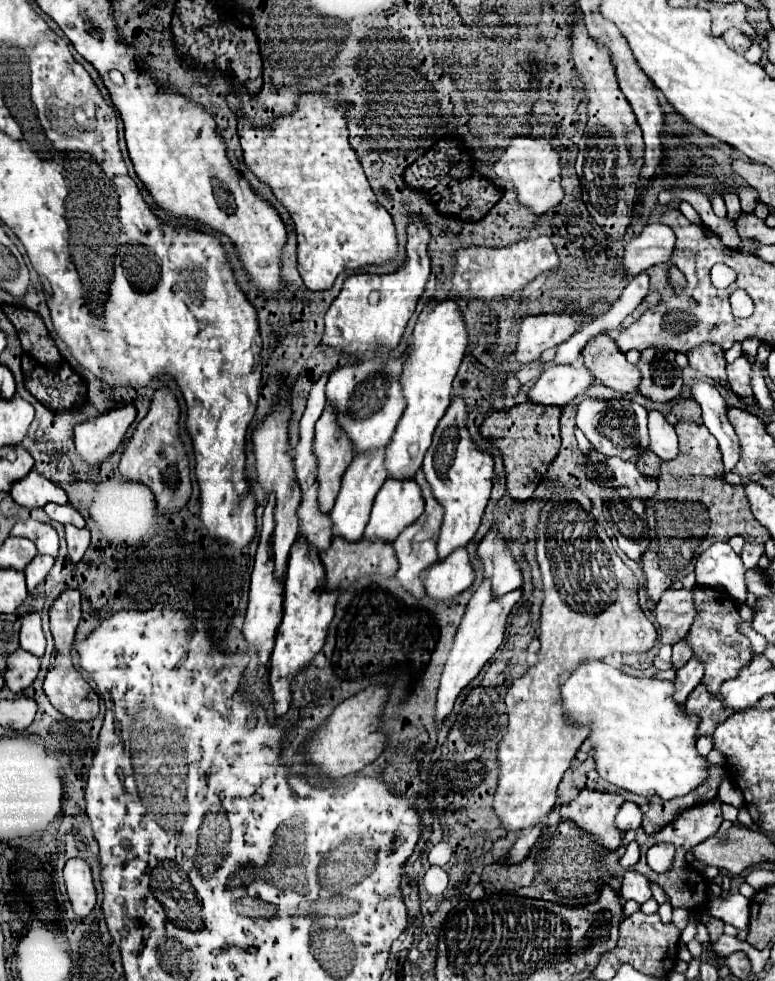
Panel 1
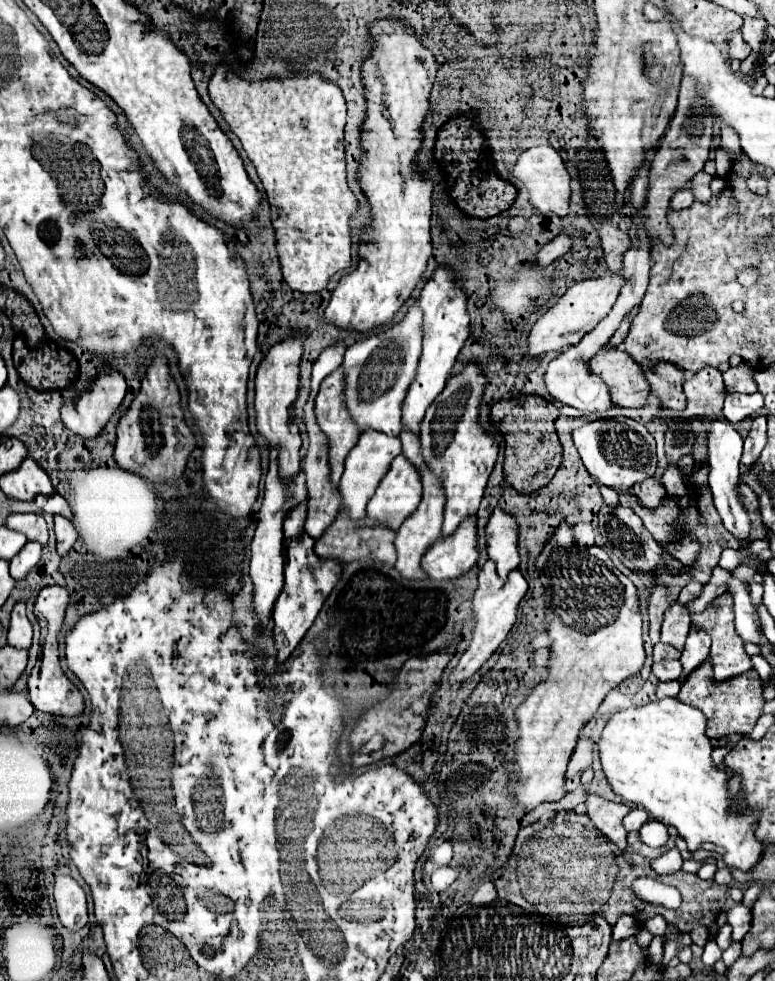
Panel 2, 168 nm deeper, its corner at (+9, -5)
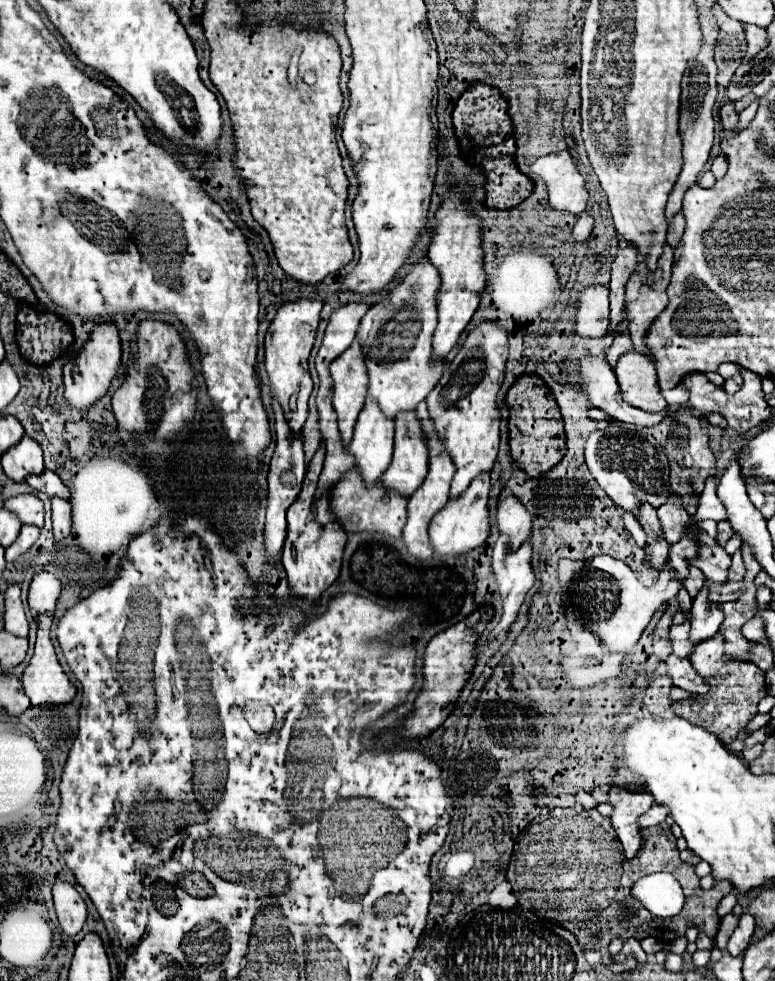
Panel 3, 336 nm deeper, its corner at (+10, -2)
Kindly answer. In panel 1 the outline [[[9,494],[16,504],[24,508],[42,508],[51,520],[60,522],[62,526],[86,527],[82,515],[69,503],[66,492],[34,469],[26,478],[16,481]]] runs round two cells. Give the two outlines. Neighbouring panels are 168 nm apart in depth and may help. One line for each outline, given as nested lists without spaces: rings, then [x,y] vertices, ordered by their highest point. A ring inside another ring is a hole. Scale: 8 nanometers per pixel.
[[[34,469],[26,478],[16,481],[9,494],[16,504],[29,509],[43,509],[48,503],[58,505],[69,503],[66,492],[59,488],[59,485],[49,482]]]
[[[48,503],[44,506],[43,510],[51,520],[60,522],[62,526],[70,524],[77,526],[77,528],[86,527],[84,518],[82,518],[82,515],[70,503],[66,503],[66,505]]]

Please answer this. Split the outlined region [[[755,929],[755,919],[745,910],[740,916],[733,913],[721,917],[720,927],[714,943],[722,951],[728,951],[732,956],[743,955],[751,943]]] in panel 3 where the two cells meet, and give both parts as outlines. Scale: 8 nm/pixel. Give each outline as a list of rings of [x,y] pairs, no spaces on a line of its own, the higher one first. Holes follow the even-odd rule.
[[[745,910],[745,912],[739,916],[738,925],[736,925],[734,933],[730,936],[729,942],[727,942],[726,951],[732,954],[732,956],[743,955],[751,943],[754,929],[755,919],[751,913]]]
[[[733,913],[726,914],[721,917],[720,927],[718,933],[715,936],[714,943],[722,951],[726,951],[727,942],[729,942],[730,936],[734,933],[736,925],[738,925],[739,916],[735,916]]]

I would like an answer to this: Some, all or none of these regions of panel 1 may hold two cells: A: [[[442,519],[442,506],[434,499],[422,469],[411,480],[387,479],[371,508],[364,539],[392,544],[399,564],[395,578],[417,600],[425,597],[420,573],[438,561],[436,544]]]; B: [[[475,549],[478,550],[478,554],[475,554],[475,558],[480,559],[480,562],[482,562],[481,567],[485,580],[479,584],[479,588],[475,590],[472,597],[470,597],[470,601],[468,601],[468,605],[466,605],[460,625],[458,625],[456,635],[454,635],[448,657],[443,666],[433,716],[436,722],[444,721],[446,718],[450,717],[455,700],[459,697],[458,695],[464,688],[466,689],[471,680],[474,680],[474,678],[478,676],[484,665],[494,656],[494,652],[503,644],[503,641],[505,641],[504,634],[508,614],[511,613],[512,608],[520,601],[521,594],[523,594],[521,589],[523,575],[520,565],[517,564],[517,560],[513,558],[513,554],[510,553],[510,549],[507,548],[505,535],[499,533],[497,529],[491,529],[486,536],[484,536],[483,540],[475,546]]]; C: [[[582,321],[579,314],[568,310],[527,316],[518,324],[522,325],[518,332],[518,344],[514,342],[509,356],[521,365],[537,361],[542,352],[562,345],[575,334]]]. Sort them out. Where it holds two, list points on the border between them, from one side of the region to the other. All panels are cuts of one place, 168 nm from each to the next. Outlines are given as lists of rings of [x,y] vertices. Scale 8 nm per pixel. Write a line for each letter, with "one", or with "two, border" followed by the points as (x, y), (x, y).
A: two, border (413, 479), (421, 491), (424, 508), (421, 514), (392, 543)
B: two, border (485, 579), (490, 581), (490, 594), (493, 597), (520, 589)
C: one

